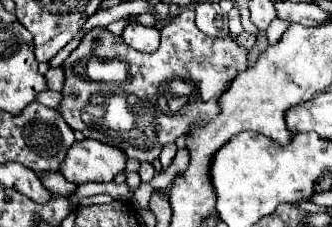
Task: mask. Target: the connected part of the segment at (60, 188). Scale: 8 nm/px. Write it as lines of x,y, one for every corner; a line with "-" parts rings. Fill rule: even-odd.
55,172
55,174
37,174
39,178
41,178
41,182
43,182
43,186
53,194
53,196
57,196
57,194
67,194
69,190
73,192
77,186
75,184
71,184
71,182
67,182
67,180
63,180
61,178
61,174
59,172

